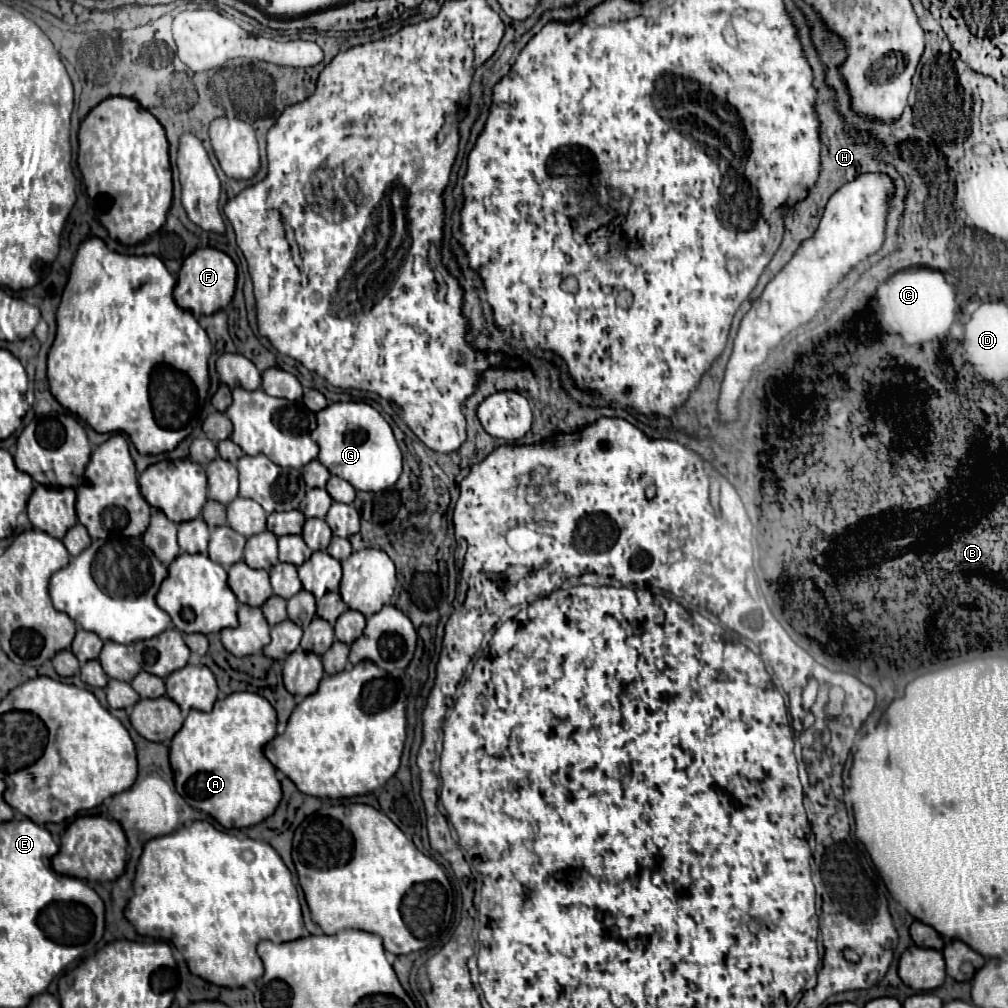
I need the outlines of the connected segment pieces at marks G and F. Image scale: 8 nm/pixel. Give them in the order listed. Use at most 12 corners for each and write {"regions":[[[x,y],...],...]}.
{"regions":[[[331,403],[311,437],[331,475],[383,491],[401,475],[389,423]],[[213,247],[183,261],[173,297],[195,317],[229,305],[237,269]]]}

